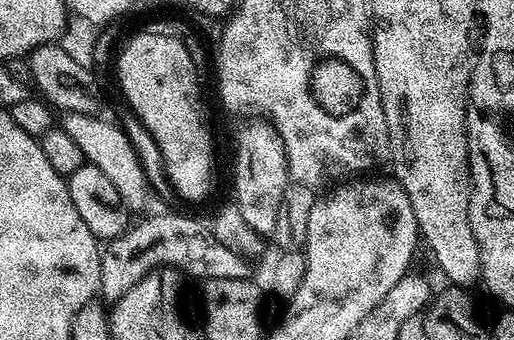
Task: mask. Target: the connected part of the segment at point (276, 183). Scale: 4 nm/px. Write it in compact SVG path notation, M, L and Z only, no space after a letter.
M264 126L250 129L247 134L238 134L238 144L240 144L240 147L236 150L235 201L239 203L246 224L249 225L256 236L262 236L262 234L264 236L271 236L274 232L274 220L278 220L278 204L282 204L282 192L286 192L286 188L290 185L288 153L278 132L271 129L266 130Z

